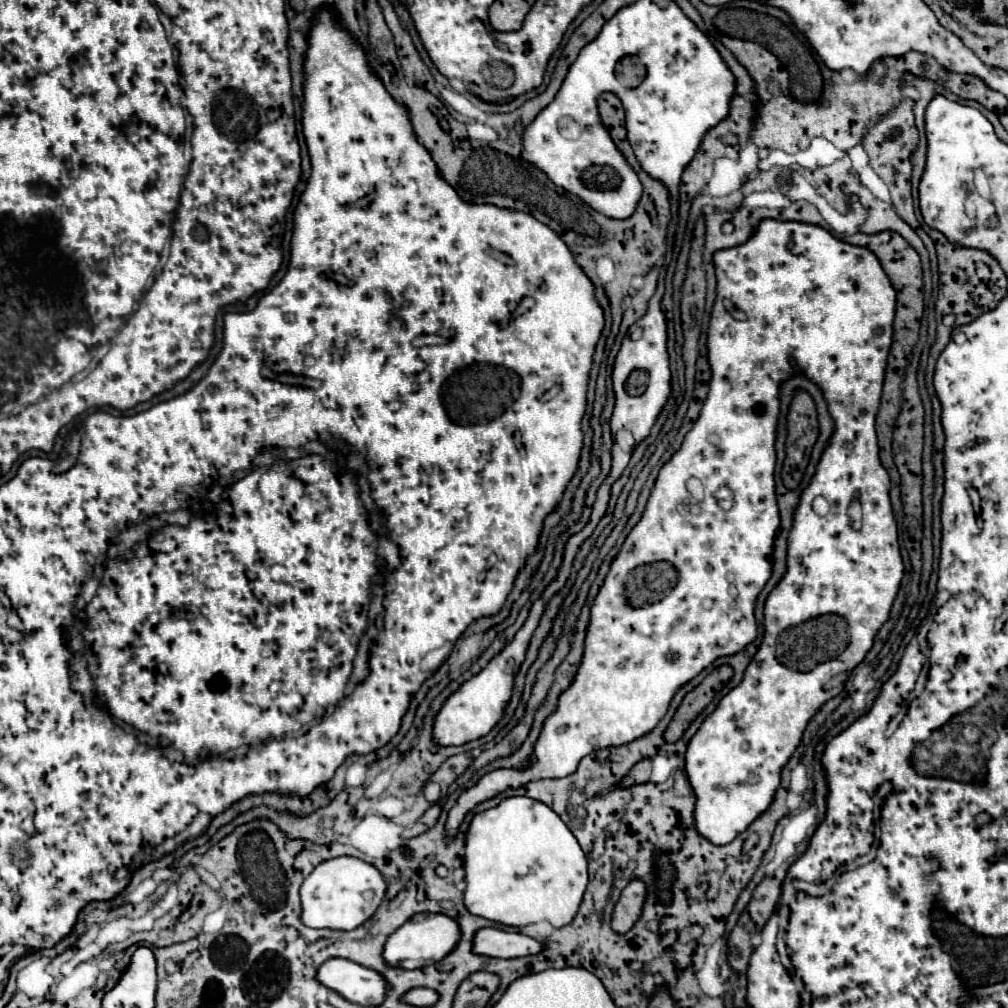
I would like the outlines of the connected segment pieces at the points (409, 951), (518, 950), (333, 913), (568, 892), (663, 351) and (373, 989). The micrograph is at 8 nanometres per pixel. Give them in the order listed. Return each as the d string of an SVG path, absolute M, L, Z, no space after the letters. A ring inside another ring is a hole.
M423 913L415 915L413 919L405 921L385 943L385 961L393 963L393 967L405 967L405 969L417 969L421 965L439 963L445 959L459 943L461 939L461 927L453 917L447 917L443 913Z
M495 927L481 929L477 933L477 939L473 941L473 951L487 957L501 957L501 959L515 959L525 955L535 955L543 951L543 943L523 935L523 933L511 933Z
M335 857L323 861L301 885L301 921L307 927L351 931L363 925L381 905L385 897L385 881L379 869L367 861L355 857Z
M507 797L497 807L477 813L467 833L463 865L467 873L465 907L473 915L511 927L523 927L539 921L549 921L553 927L569 925L579 911L589 883L587 855L583 853L571 829L551 807L531 797Z
M663 281L659 283L657 293L651 297L647 313L631 327L629 335L625 337L625 341L617 353L615 365L613 365L615 367L615 373L613 373L615 413L611 417L611 431L617 433L619 429L629 429L629 431L633 431L637 441L643 441L649 435L663 405L667 403L667 399L671 395L671 369L669 369L669 353L667 353L667 321L661 311L661 297L663 297ZM635 327L641 327L643 331L635 333ZM635 369L649 371L649 389L639 397L631 397L625 391L625 379Z
M349 959L325 961L317 971L317 979L325 987L343 995L347 1001L365 1007L381 1005L389 989L389 983L383 979L381 973Z

